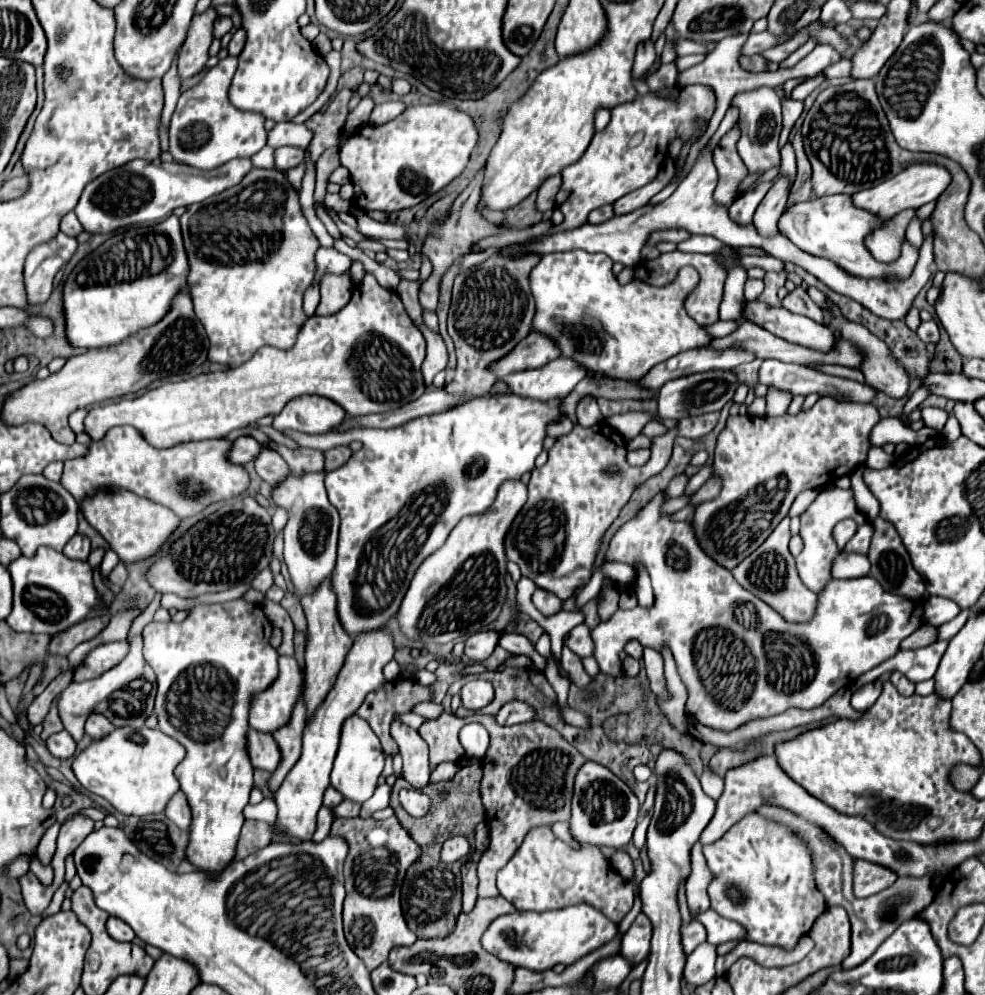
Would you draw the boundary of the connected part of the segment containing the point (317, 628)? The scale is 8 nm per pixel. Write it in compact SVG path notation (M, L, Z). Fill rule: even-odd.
M325 579L325 583L321 583L321 587L301 599L301 605L305 609L307 615L307 651L305 651L305 707L307 707L307 721L311 721L313 713L317 711L317 707L323 703L323 699L327 697L327 693L331 691L333 683L337 681L337 675L345 663L345 657L353 645L353 639L343 631L339 619L337 619L337 609L335 609L335 595L329 587L329 579Z

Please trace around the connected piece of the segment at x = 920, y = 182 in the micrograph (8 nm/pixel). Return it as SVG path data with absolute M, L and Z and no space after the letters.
M913 163L909 167L905 167L901 173L897 173L895 177L871 187L871 189L863 189L859 193L853 195L853 203L857 207L863 207L867 211L873 211L875 215L881 215L885 219L895 217L897 213L901 213L903 209L919 209L921 205L937 199L945 187L949 187L951 183L951 173L945 171L945 167L935 165L935 163Z

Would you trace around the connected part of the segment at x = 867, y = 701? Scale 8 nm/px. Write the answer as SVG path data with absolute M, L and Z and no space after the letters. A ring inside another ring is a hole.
M873 681L873 683L867 683L863 687L859 687L853 697L851 697L851 707L855 711L867 711L875 701L877 697L881 695L881 681Z

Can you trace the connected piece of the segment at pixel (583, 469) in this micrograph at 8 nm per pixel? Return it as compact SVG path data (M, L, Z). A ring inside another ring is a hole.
M597 423L589 429L575 425L571 433L559 437L555 445L549 449L547 463L531 473L529 481L529 499L525 507L519 511L517 519L513 521L513 527L509 529L509 535L505 537L505 551L509 561L515 561L521 567L521 573L535 581L537 587L557 593L559 599L569 599L573 591L587 583L591 577L593 559L599 549L599 541L607 527L617 519L619 511L629 501L633 489L647 481L651 475L657 475L669 461L671 449L673 449L675 433L667 431L659 437L653 437L651 443L651 459L643 467L629 467L625 461L625 439L615 433L607 423ZM617 467L615 473L609 469Z

